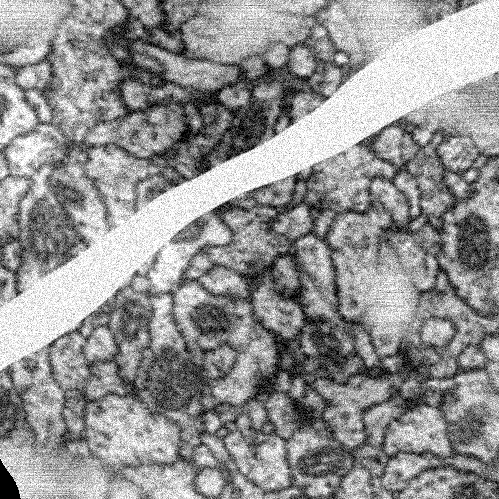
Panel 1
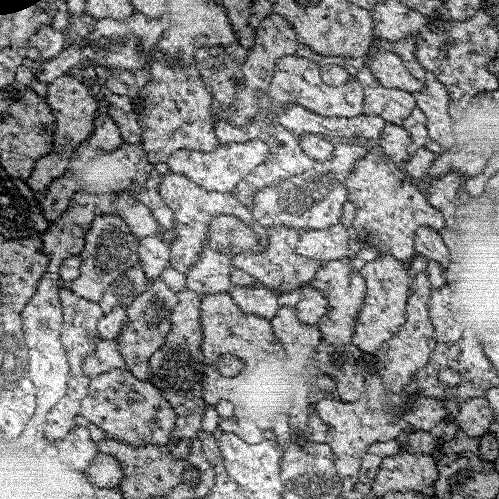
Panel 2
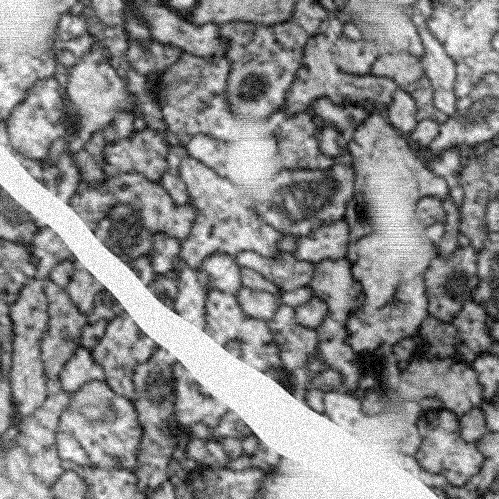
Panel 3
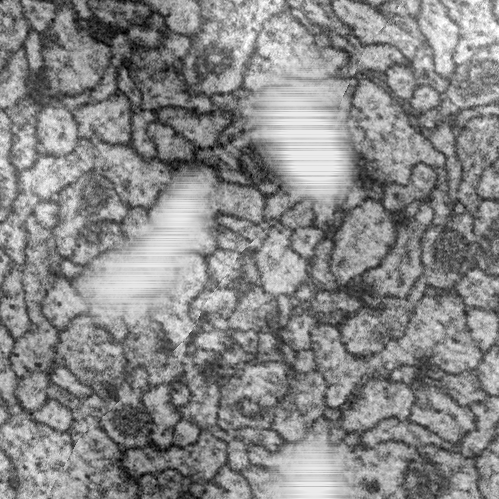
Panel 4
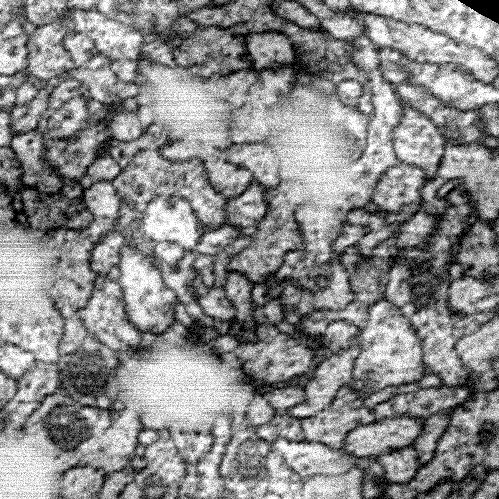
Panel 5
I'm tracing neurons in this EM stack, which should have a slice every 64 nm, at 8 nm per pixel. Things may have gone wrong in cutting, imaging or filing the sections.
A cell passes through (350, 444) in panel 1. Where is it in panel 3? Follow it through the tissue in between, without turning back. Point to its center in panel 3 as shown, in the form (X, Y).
(457, 386)

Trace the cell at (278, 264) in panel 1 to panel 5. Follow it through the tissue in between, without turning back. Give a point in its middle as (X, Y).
(171, 253)

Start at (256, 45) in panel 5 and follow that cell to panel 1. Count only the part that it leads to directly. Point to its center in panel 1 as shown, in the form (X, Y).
(107, 378)

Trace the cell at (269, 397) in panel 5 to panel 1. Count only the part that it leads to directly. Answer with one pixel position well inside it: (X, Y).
(301, 62)

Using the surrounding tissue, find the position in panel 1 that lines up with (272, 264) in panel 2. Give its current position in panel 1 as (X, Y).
(236, 249)

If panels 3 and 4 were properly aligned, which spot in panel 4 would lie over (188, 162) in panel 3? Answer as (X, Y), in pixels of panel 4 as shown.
(152, 127)

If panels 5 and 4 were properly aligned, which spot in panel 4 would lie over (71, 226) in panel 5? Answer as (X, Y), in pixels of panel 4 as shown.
(339, 344)

